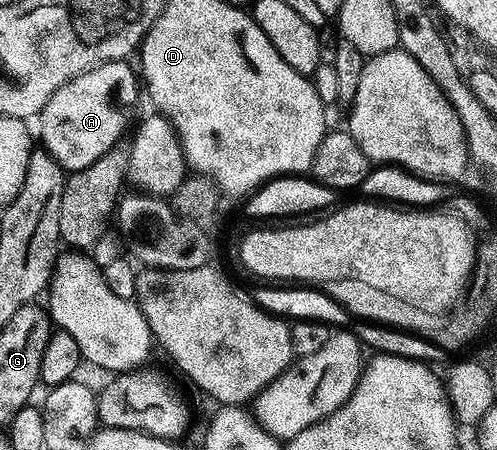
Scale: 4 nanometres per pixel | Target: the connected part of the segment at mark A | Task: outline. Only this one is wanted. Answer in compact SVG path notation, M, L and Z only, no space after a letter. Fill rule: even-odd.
M126 61L100 63L89 71L72 77L44 105L44 109L37 116L37 134L40 136L41 146L69 173L79 171L92 161L104 157L112 145L127 134L126 110L133 105L140 95L140 85L134 81L136 71L130 68Z

